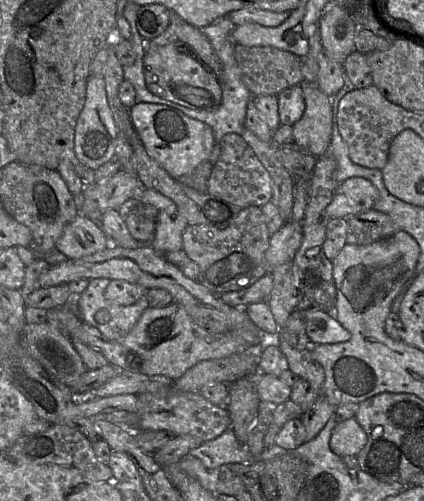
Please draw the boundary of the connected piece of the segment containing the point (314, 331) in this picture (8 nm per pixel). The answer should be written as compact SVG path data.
M309 307L303 311L306 333L312 345L346 342L351 334L327 311Z

